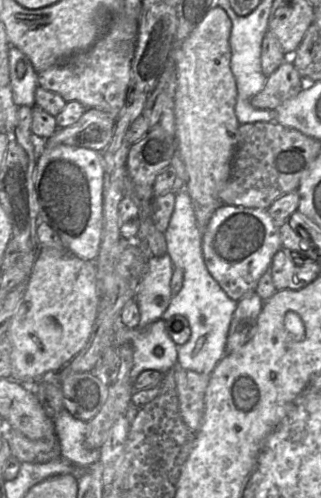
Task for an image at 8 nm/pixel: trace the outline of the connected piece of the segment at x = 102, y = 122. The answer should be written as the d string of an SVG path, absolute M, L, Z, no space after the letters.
M89 108L75 124L58 128L48 139L37 141L41 142L41 148L65 144L102 152L112 140L115 123L116 120L107 113Z

